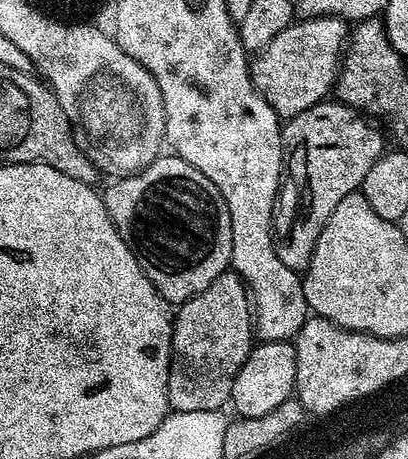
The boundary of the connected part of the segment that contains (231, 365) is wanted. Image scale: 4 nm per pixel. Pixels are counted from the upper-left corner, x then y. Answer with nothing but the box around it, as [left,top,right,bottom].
[167,273,254,411]

